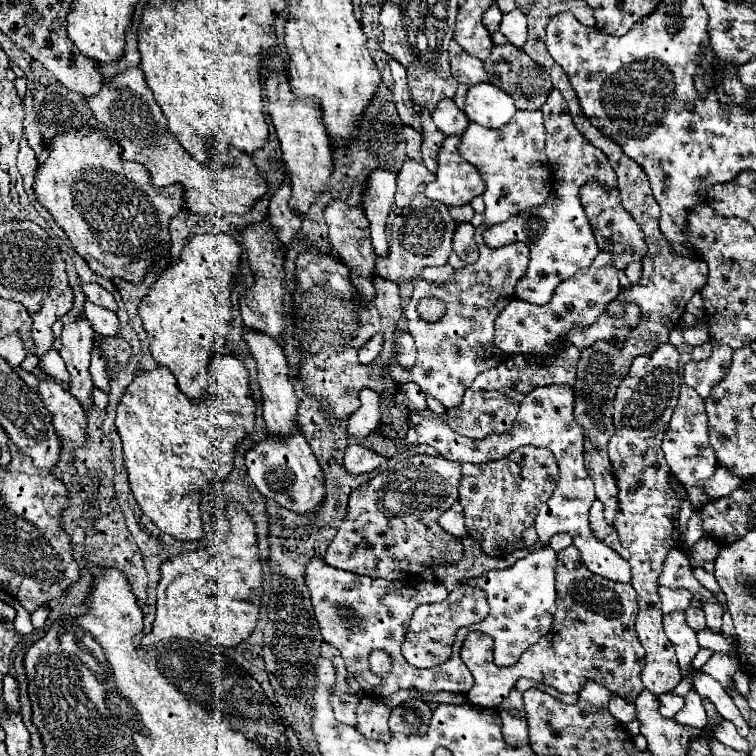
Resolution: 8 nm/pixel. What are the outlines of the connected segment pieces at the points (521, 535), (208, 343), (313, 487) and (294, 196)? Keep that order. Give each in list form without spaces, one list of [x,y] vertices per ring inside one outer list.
[[[521,446],[509,456],[487,464],[463,464],[459,502],[465,508],[469,536],[477,538],[489,556],[505,556],[533,546],[539,540],[533,520],[541,504],[553,494],[557,476],[559,470],[553,454],[547,448],[537,450],[533,446]]]
[[[229,234],[193,236],[189,238],[185,250],[181,252],[179,262],[171,266],[167,272],[163,272],[163,276],[155,282],[153,290],[139,304],[139,316],[143,320],[145,330],[149,332],[151,354],[155,362],[171,370],[171,374],[177,378],[181,392],[189,398],[205,396],[211,380],[209,364],[213,364],[213,358],[225,348],[229,336],[229,324],[233,320],[233,308],[229,296],[237,284],[237,276],[241,274],[239,256],[241,256],[241,248]]]
[[[295,432],[289,438],[267,436],[265,442],[247,450],[245,464],[247,474],[257,486],[257,490],[265,498],[275,500],[277,504],[295,514],[315,514],[325,500],[325,474],[301,432]]]
[[[271,72],[271,76],[268,76],[265,81],[265,89],[269,100],[267,112],[271,116],[271,122],[279,136],[279,142],[283,146],[283,164],[291,178],[293,192],[291,192],[289,206],[295,214],[307,216],[317,194],[325,192],[327,180],[333,172],[333,158],[331,158],[325,126],[321,122],[321,108],[319,108],[317,100],[297,98],[291,92],[289,78],[283,74]]]

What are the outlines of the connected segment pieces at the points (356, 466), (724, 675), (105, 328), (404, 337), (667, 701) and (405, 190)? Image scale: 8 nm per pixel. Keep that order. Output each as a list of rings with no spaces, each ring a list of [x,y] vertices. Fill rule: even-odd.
[[[349,446],[343,456],[343,466],[353,474],[361,474],[361,472],[373,472],[385,460],[387,460],[385,456],[381,456],[373,450],[367,450],[363,446]]]
[[[713,654],[701,668],[701,672],[707,672],[709,676],[713,676],[717,682],[723,684],[723,688],[727,688],[727,682],[733,680],[735,670],[739,668],[737,656],[725,656],[725,654]]]
[[[87,300],[85,304],[85,316],[93,328],[95,334],[101,334],[101,336],[113,336],[117,334],[117,328],[119,328],[119,320],[113,312],[101,308],[101,306],[95,306],[93,302]]]
[[[401,332],[395,340],[395,360],[405,368],[413,366],[415,362],[415,342],[407,332]]]
[[[665,694],[665,696],[659,696],[659,702],[661,702],[661,706],[659,706],[661,716],[673,718],[683,708],[685,698],[683,696],[677,696],[677,694]]]
[[[405,160],[401,166],[401,172],[397,174],[397,194],[395,194],[395,204],[399,208],[409,206],[409,202],[415,198],[415,194],[423,192],[429,182],[433,182],[435,176],[425,168],[423,162],[415,160]]]

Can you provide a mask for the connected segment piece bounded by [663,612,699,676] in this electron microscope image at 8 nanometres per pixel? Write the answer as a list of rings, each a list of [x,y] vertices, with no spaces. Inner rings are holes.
[[[675,612],[663,618],[663,626],[665,626],[665,634],[667,638],[673,642],[675,650],[677,650],[677,660],[679,660],[679,668],[681,674],[689,674],[691,670],[691,660],[695,658],[695,654],[699,652],[699,644],[695,638],[695,630],[691,630],[685,624],[685,612]]]

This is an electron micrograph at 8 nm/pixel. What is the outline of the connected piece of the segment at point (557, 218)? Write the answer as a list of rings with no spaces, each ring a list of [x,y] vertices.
[[[553,90],[547,98],[547,102],[541,108],[547,128],[547,156],[553,160],[553,188],[545,204],[537,208],[527,208],[525,212],[519,212],[509,222],[487,228],[483,232],[485,244],[489,246],[501,246],[515,240],[521,240],[529,244],[531,250],[531,262],[525,278],[517,284],[515,296],[519,300],[531,302],[531,304],[547,304],[553,296],[553,290],[559,282],[571,278],[577,270],[587,268],[595,256],[599,254],[599,248],[595,244],[595,236],[589,224],[589,218],[585,216],[585,210],[579,200],[579,188],[589,180],[595,178],[607,188],[617,187],[617,176],[609,164],[605,154],[597,150],[593,144],[577,132],[573,126],[573,120],[569,116],[569,108],[565,104],[565,98],[561,92]]]

